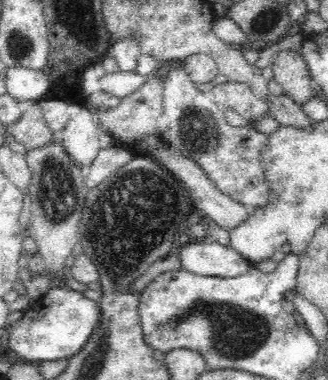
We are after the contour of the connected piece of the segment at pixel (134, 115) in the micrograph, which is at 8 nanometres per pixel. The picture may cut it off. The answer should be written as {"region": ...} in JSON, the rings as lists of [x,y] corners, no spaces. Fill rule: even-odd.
{"region":[[[156,73],[149,77],[147,83],[141,85],[139,89],[127,97],[120,98],[120,104],[111,111],[101,113],[99,108],[95,108],[101,130],[113,139],[113,144],[131,145],[143,139],[145,135],[157,133],[157,119],[163,113],[163,81],[159,81],[160,77]]]}

